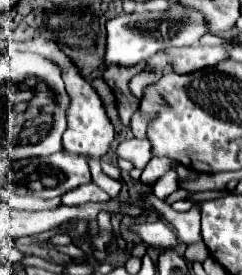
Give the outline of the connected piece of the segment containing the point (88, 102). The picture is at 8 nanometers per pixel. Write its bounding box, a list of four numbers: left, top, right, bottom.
[35,38,113,158]

